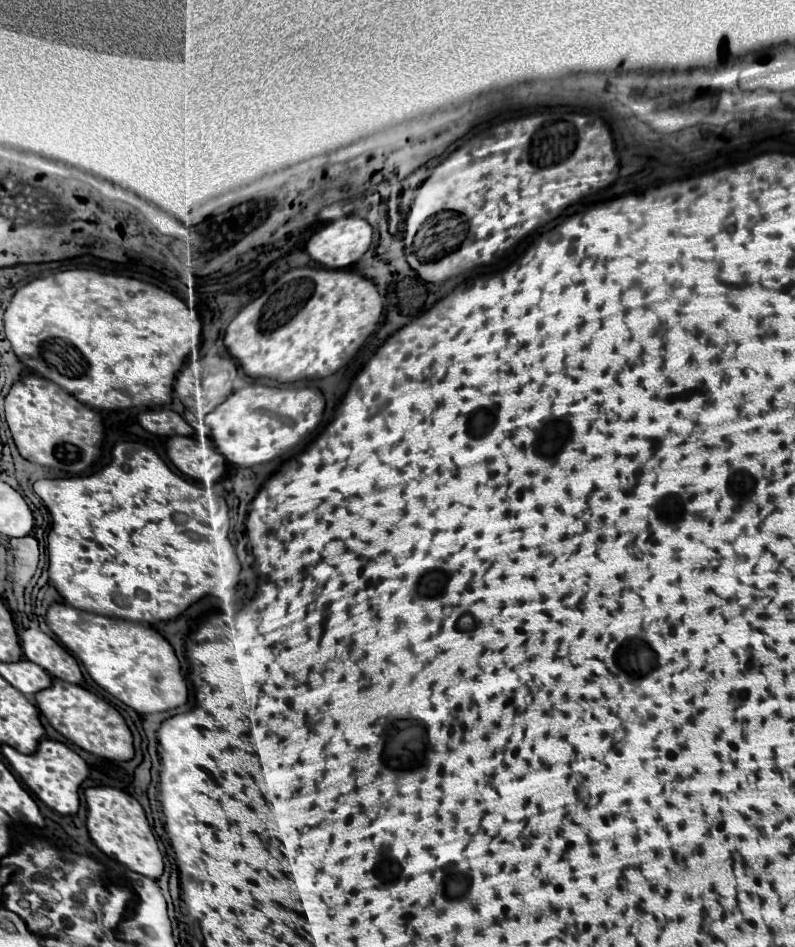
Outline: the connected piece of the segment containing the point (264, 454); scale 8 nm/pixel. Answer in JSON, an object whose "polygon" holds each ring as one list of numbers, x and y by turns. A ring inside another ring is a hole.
{"polygon":[[249,384,233,392,217,410,205,416,213,442,227,462,235,466,255,466,269,462,295,448,321,422,325,408,323,394,317,388,287,388]]}

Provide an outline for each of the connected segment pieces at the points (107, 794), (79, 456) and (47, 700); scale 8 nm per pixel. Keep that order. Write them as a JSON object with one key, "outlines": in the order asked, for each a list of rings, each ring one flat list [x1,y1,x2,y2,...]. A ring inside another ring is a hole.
{"outlines":[[[111,786,87,788,85,800,87,800,87,830,97,848,103,854,121,862,123,866,127,866,129,870,157,880,163,874,163,856,159,852,157,840,151,832,143,806,131,794]],[[27,374,11,386,5,396,5,420,19,454,29,462,79,474,87,470,97,456,95,440,103,426,101,414,81,404,55,382,37,374]],[[55,680,51,688,37,692,35,700,39,710,51,722,51,726,57,732,61,732,67,740,71,740,75,746,109,760,133,758,133,738,123,716,111,704,107,704,103,698,95,696,93,692,71,682]]]}

